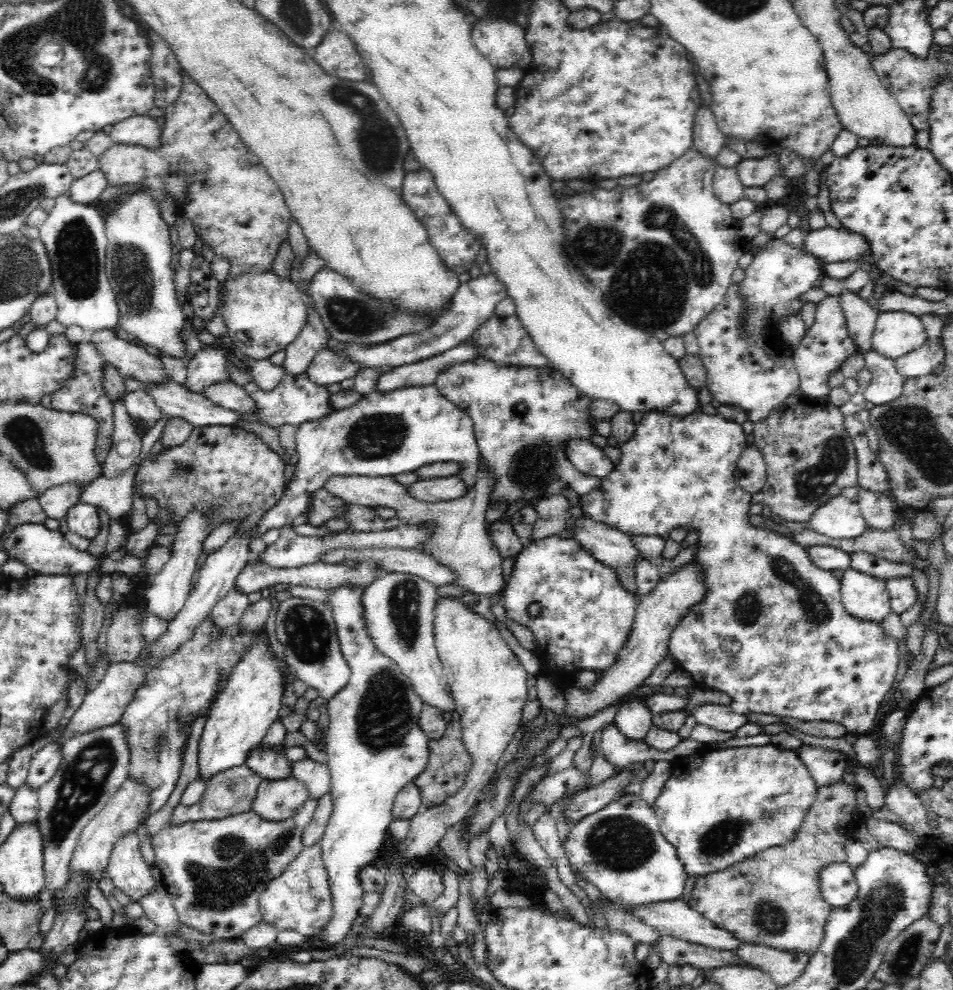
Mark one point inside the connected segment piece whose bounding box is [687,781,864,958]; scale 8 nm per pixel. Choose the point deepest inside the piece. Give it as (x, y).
(773, 899)

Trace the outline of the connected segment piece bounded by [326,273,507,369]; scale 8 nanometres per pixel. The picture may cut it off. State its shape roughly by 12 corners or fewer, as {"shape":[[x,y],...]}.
{"shape":[[470,278],[428,329],[388,342],[326,340],[326,350],[371,369],[443,354],[494,315],[506,289]]}

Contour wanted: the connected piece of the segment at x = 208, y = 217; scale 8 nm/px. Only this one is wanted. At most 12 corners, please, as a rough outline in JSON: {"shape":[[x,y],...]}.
{"shape":[[182,72],[158,149],[113,143],[106,186],[171,197],[228,260],[267,273],[292,216],[258,157]]}

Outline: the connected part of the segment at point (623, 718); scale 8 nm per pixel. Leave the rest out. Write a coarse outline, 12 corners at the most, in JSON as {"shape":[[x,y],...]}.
{"shape":[[646,702],[624,703],[613,720],[628,741],[645,742],[653,725]]}

